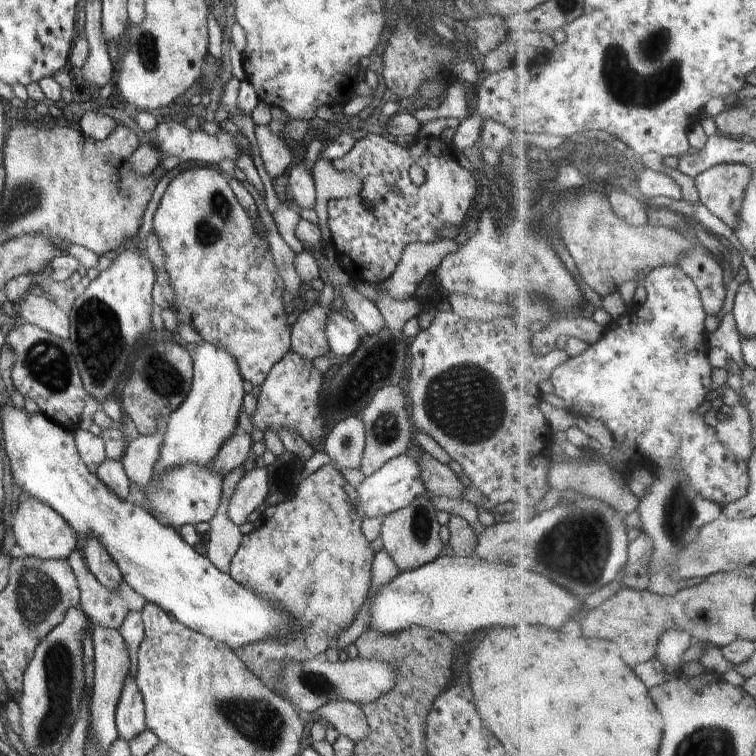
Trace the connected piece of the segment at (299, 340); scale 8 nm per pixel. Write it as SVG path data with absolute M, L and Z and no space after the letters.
M335 292L333 308L322 308L317 303L309 303L299 314L298 320L291 330L291 352L301 358L313 362L316 358L324 357L329 350L325 336L327 315L330 311L346 310L341 295Z

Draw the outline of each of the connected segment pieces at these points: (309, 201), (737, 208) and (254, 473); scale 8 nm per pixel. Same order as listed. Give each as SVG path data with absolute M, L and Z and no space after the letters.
M303 161L302 164L293 167L288 174L288 187L292 192L292 198L294 202L300 207L300 209L315 210L317 193L315 190L315 179L310 171L310 168L306 166Z
M744 164L716 166L696 177L701 201L732 229L740 226L741 211L754 170Z
M261 462L244 474L238 482L227 509L227 516L240 526L247 522L248 515L256 511L269 494L269 470Z

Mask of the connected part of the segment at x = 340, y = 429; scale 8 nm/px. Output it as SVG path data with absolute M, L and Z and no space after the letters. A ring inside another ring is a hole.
M360 417L338 422L326 438L324 452L341 467L359 468L365 450L365 429Z

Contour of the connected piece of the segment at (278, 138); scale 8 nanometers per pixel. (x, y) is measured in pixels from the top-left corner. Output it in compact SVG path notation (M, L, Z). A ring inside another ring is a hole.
M255 125L254 131L264 168L273 180L274 177L284 174L288 166L293 163L294 152L286 144L282 134L274 134L268 125Z

